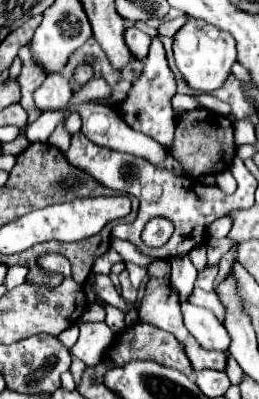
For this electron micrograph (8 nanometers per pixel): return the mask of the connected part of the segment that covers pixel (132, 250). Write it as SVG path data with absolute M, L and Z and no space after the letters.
M112 239L111 247L119 251L124 262L132 262L138 266L147 268L150 263L157 261L156 258L142 254L137 246L131 244L129 241Z

